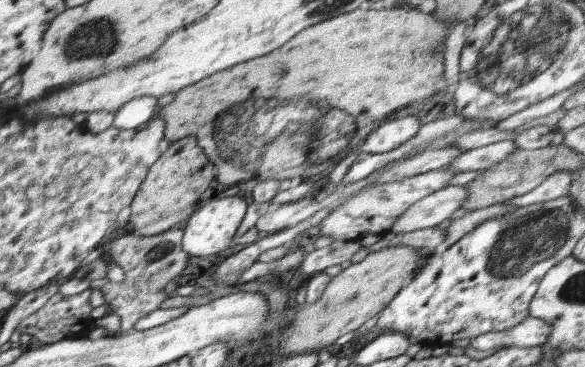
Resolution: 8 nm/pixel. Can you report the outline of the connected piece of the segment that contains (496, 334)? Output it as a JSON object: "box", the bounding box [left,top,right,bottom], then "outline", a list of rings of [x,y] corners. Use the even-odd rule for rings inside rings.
{"box":[470,317,550,350],"outline":[[[527,317],[519,324],[507,330],[489,331],[470,340],[470,344],[477,350],[494,350],[517,346],[519,348],[531,348],[545,344],[549,336],[550,324],[542,318]]]}

